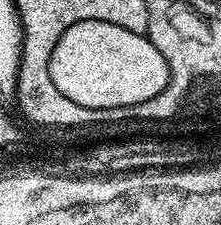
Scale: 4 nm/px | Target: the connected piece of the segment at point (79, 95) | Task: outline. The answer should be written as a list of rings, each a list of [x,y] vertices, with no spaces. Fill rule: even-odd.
[[[105,24],[104,28],[75,28],[64,32],[58,41],[62,46],[78,46],[78,62],[74,62],[74,54],[62,54],[62,66],[50,66],[50,74],[54,77],[56,88],[68,100],[83,105],[84,108],[116,108],[120,105],[134,105],[143,102],[143,96],[156,96],[166,86],[169,70],[164,58],[149,42],[146,34],[128,32],[128,28],[120,28],[116,24]],[[138,35],[138,46],[134,46],[134,37]],[[122,38],[130,38],[130,42],[122,42]],[[134,50],[138,50],[138,58],[134,58]]]

